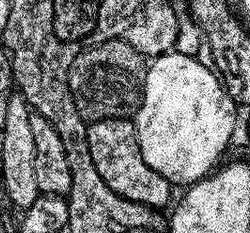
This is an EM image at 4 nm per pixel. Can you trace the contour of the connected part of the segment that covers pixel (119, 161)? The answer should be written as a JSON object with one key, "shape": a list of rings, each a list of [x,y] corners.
{"shape":[[[106,118],[94,120],[88,124],[88,141],[90,142],[90,158],[102,174],[102,182],[114,190],[124,200],[135,204],[144,204],[148,208],[163,209],[164,203],[171,198],[174,192],[173,185],[169,184],[158,170],[150,170],[142,159],[142,150],[136,137],[136,125],[128,118]]]}

